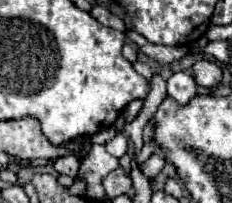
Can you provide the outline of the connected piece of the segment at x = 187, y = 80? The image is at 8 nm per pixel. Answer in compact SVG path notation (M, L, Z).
M172 74L168 78L168 96L180 106L188 104L196 96L196 82L190 74Z

